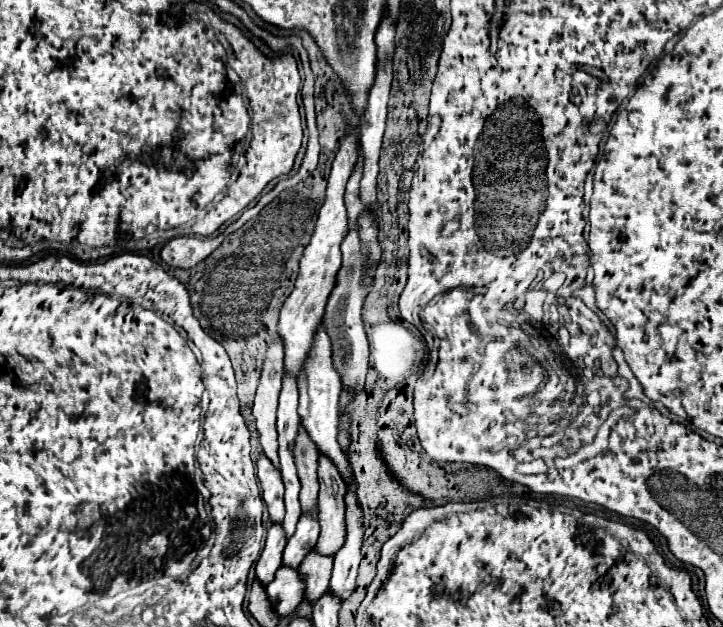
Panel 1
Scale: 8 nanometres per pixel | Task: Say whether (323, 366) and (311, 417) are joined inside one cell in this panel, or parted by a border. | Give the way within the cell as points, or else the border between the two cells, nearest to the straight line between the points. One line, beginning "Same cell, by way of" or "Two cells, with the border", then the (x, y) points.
Same cell, by way of (312, 392), (312, 416)

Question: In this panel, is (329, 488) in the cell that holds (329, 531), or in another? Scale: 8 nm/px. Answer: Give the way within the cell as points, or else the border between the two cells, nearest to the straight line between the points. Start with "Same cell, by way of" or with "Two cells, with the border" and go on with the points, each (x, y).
Same cell, by way of (328, 510)

